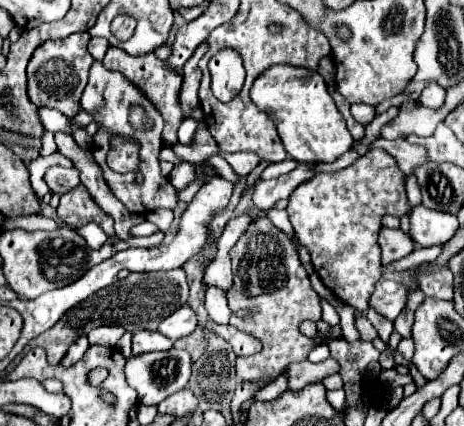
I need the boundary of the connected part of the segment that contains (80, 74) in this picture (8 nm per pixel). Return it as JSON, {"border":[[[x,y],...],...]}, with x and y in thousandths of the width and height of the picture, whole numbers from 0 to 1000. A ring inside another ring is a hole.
{"border":[[[175,73],[144,92],[97,96],[93,106],[84,106],[84,115],[75,115],[75,124],[58,153],[58,181],[63,181],[58,214],[63,214],[67,242],[75,242],[80,251],[123,256],[144,275],[162,275],[175,261],[175,251],[170,251],[170,232],[175,232],[175,214],[179,214],[175,200],[188,200],[192,162],[205,143],[196,134],[196,124],[188,120],[188,101],[192,101],[192,77]],[[153,157],[175,157],[175,162],[153,162]]]}

